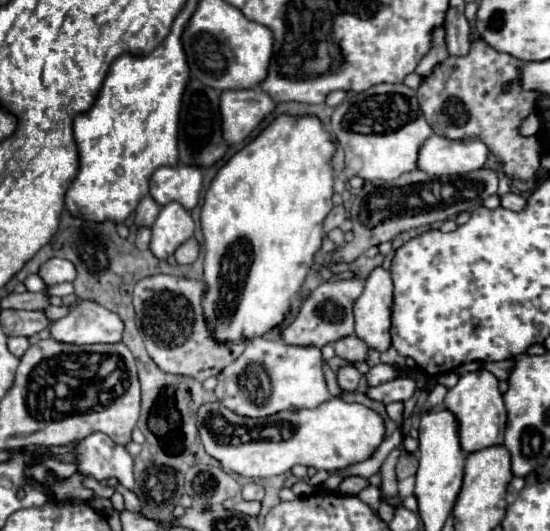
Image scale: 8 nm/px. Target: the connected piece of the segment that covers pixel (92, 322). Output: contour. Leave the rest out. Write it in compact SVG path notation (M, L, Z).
M82 301L66 317L50 325L56 341L86 345L86 343L118 343L122 337L122 321L116 313L92 301Z

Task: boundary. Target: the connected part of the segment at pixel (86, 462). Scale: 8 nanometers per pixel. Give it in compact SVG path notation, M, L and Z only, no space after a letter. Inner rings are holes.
M104 433L88 435L80 443L74 445L78 453L78 469L84 475L96 477L98 481L108 479L108 477L118 477L126 489L134 489L134 475L132 475L132 465L134 459L130 453L108 439Z

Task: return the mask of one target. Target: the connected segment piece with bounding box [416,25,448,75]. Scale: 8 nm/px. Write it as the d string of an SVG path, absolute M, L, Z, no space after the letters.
M438 25L434 29L434 33L432 33L432 47L430 47L430 51L424 55L424 59L416 67L418 75L428 75L428 71L432 71L432 67L436 63L442 63L448 57L446 39L444 37L446 37L446 29L444 29L444 25Z

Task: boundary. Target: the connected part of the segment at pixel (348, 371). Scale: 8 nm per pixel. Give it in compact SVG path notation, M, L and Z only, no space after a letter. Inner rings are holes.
M352 365L342 367L336 377L338 377L338 383L340 383L340 387L342 387L344 391L354 391L354 389L358 387L358 383L360 383L360 373L358 373L356 367L352 367Z

